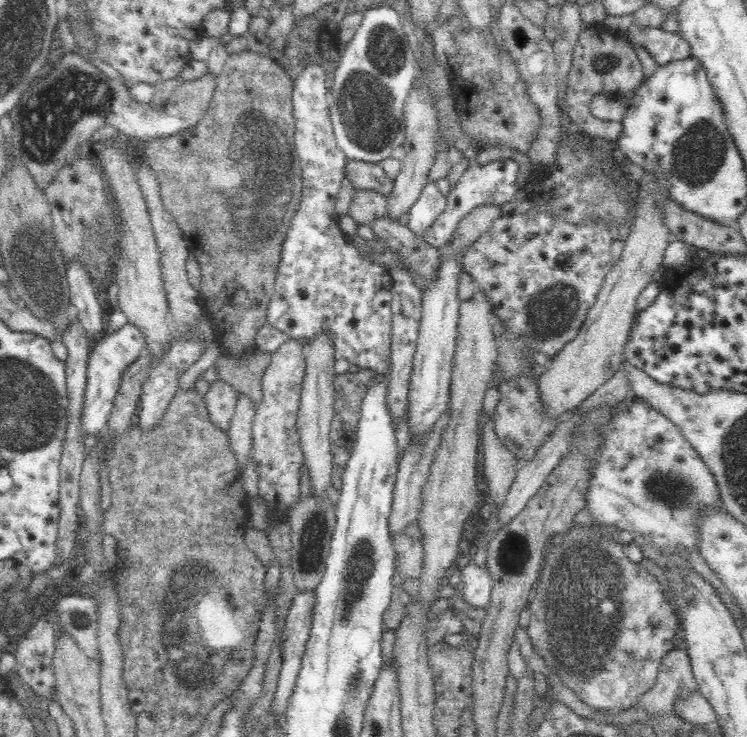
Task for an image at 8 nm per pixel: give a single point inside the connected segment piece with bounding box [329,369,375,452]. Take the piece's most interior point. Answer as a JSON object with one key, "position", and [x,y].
{"position":[350,387]}

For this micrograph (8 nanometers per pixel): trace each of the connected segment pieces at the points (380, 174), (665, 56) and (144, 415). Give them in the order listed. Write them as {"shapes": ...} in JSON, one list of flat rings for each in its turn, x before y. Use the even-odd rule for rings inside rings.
{"shapes":[[[347,160,344,168,345,176,355,189,376,191,386,198,392,192,394,181,379,162]],[[644,27,642,34,644,38,640,44,654,57,658,66,690,57,690,47,680,32,666,32,662,27]],[[194,337,191,339,192,340,182,340,182,338,180,338,180,340,170,342,170,346,168,346,164,358,160,360,156,367,151,369,147,379,143,382,139,409,137,411,140,422,138,422,136,427,143,431,144,439,147,432,154,430,154,428,160,424,160,420,162,420,162,416,164,416,164,411,167,409,172,398,174,398,176,392,178,392,178,376,180,376,180,372,182,372,184,368,192,366,205,352,205,346,203,346,201,340,195,340]]]}

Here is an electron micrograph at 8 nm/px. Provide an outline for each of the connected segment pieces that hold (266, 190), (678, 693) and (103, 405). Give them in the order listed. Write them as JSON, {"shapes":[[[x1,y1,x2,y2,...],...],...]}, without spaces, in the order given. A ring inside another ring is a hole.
{"shapes":[[[241,45,233,46,229,57,226,59,222,74,215,78,217,86,214,96,209,103,206,116,192,128,179,132,178,134,167,137,160,137,152,141,143,143,144,160,157,172,159,182,161,201,163,207,170,212,176,219,182,234,204,234,220,233,220,236,196,236,196,260,200,267,201,290,199,291,202,309,205,318,213,320,213,328,216,338,224,351,224,356,236,361,246,360,252,354,255,354,256,339,255,336,260,332,260,328,267,324,268,306,272,296,275,294,274,282,276,280,277,268,281,259,283,242,291,225,292,217,300,204,302,198,302,177,299,159,294,152,295,140,294,129,295,122,293,119,293,104,291,101,292,92,294,92,294,81,286,73,286,69,268,56,261,53,243,48],[242,289,246,292,245,302,236,302,231,300,236,290]],[[672,648,661,660,654,686,638,697,635,707,642,708,650,716,670,714,678,698,688,698,699,690,691,667,687,649]],[[134,325,122,326,118,332,111,335,104,335,98,339,89,357,86,376,86,394,84,394,84,406,82,406,82,441,88,435,95,437,107,427,107,421,110,417,114,398,122,380,121,375,146,351,147,341,142,333]]]}

